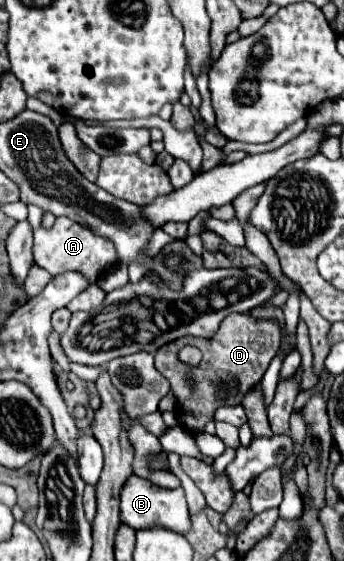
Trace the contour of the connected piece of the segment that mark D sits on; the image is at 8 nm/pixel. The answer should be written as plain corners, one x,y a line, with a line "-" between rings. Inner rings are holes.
231,313
231,315
227,315
227,317
225,317
225,319
223,319
223,323
221,323
221,327
219,327
219,331
217,331
217,335
215,335
215,337
213,337
213,339
195,339
195,337
181,337
181,339
175,339
175,341
171,341
171,343
167,343
167,345
163,345
163,347
159,347
159,349
157,349
157,351
155,351
155,367
157,367
157,369
159,369
159,371
161,371
161,373
163,373
163,375
165,375
165,377
167,377
167,379
169,379
169,383
171,383
171,393
173,393
173,395
175,395
175,399
177,399
177,407
175,407
175,415
177,415
177,421
179,421
179,425
181,425
181,427
183,427
183,429
185,429
185,431
189,431
189,433
203,433
203,431
205,431
205,425
207,425
207,423
209,423
209,421
211,421
211,419
213,419
213,413
215,413
215,411
217,411
217,407
223,407
223,405
231,405
231,407
235,407
235,405
241,405
241,401
243,401
243,395
247,395
247,389
251,389
251,387
257,387
257,385
259,385
259,383
261,383
261,377
263,377
263,375
265,375
265,371
267,371
267,367
269,367
269,363
271,363
271,359
273,359
273,357
275,357
275,355
277,355
277,351
279,351
279,345
281,345
281,343
279,343
279,341
281,341
281,329
279,329
279,325
277,325
277,323
273,323
273,321
259,321
259,319
253,319
253,317
251,317
251,315
245,315
245,313
-
185,345
195,345
195,347
197,347
197,349
201,349
201,353
203,353
203,361
201,361
201,365
199,365
199,367
195,367
195,369
189,369
189,367
187,367
187,365
183,365
183,363
179,363
179,361
177,361
177,351
179,351
179,349
181,349
181,347
185,347

